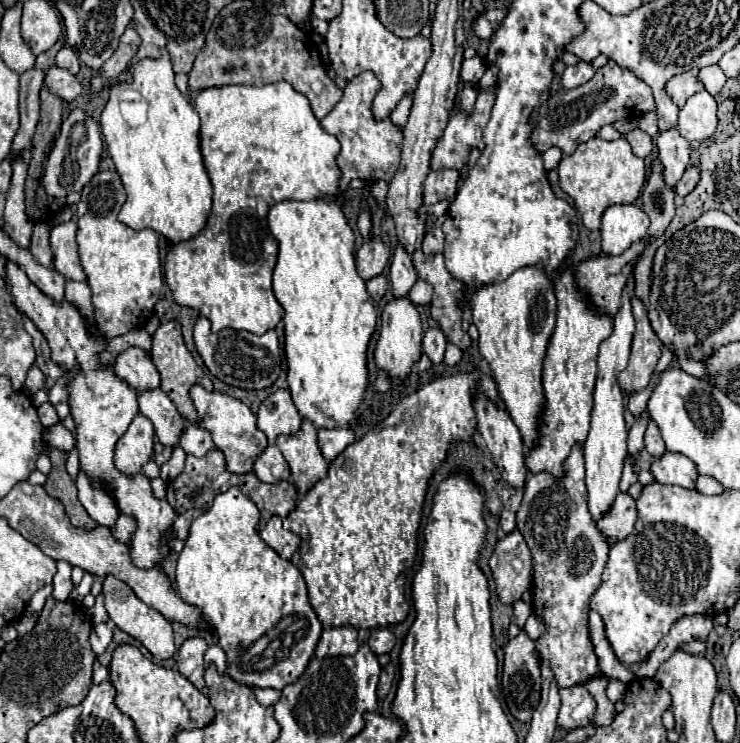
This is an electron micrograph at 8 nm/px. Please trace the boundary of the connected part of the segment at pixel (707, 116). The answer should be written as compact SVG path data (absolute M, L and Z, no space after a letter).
M708 91L694 93L680 109L678 131L690 143L702 143L716 131L716 101Z

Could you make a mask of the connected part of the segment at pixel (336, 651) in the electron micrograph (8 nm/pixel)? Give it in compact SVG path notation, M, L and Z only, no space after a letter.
M350 625L344 627L326 627L320 643L316 647L316 657L328 655L354 655L358 651L358 631Z

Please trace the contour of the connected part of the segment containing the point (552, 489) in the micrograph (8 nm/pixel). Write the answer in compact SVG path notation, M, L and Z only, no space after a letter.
M580 445L568 455L564 469L566 475L562 479L554 479L548 473L526 479L524 499L516 513L516 527L532 551L532 609L546 623L546 633L536 641L536 649L550 661L558 685L572 687L600 675L598 659L588 637L588 599L596 585L600 585L600 575L608 559L608 543L600 537L588 509Z

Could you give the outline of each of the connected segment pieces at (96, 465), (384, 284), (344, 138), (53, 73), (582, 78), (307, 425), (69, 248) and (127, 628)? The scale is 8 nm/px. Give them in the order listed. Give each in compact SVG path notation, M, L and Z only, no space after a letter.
M6 261L8 269L8 289L14 297L16 307L26 313L38 331L46 337L50 349L52 349L52 361L70 377L68 381L68 405L70 415L76 423L76 449L80 455L80 469L90 479L92 487L104 489L112 495L116 501L116 507L122 515L136 519L136 531L130 537L130 557L132 563L140 569L154 569L162 567L166 557L170 555L170 539L172 539L172 525L176 521L176 511L166 499L156 499L150 487L150 479L144 473L126 475L114 465L114 451L118 439L126 433L132 419L140 413L138 407L138 395L132 391L132 387L120 379L114 373L114 365L102 365L100 353L106 351L108 337L104 337L98 327L94 325L78 311L76 305L68 301L54 301L46 293L42 293L28 277L26 273L14 265L12 261Z
M376 275L366 283L366 289L368 289L368 293L372 295L374 301L380 301L384 297L386 289L388 289L388 279L384 275Z
M364 71L358 77L350 79L344 87L344 97L340 103L320 121L322 129L330 135L334 135L342 149L336 157L336 163L342 171L340 177L340 191L344 193L348 183L352 179L362 179L366 183L384 180L386 183L392 181L392 177L398 173L400 167L400 153L402 153L402 127L392 123L388 119L376 119L372 115L372 99L380 91L380 81L372 71Z
M56 65L46 71L44 85L64 101L74 101L82 91L82 85L78 83L78 79L72 73L68 73L68 69L60 69Z
M580 61L574 67L566 67L562 73L562 87L572 89L578 85L584 85L586 81L590 81L594 77L594 73L596 73L596 69L588 61Z
M304 421L296 437L278 437L276 445L290 465L292 481L300 497L328 475L328 463L316 443L316 427L310 421Z
M66 221L56 225L50 231L50 247L54 251L54 267L66 279L86 281L78 259L78 245L76 245L76 221Z
M108 575L104 579L102 595L104 595L106 611L108 611L110 619L116 623L116 627L120 627L124 633L128 633L134 639L138 639L156 659L170 659L174 655L176 647L174 647L174 633L172 633L170 621L162 613L158 613L156 609L152 609L146 603L142 603L124 581Z

